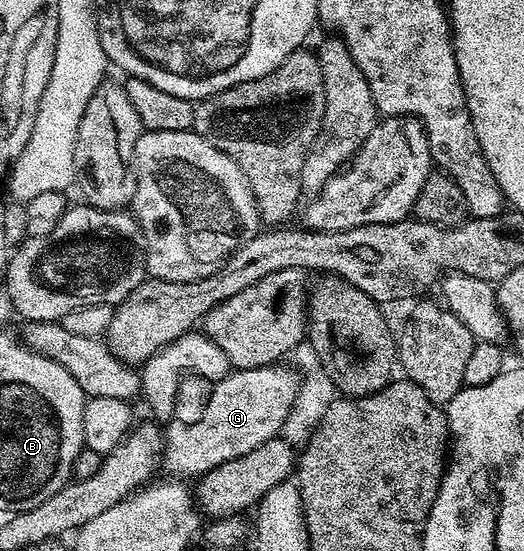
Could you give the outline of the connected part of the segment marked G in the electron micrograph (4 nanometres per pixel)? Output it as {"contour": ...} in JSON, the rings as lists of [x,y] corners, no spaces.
{"contour":[[[284,366],[229,370],[223,379],[211,384],[212,392],[200,411],[181,410],[173,414],[163,428],[163,470],[168,470],[172,477],[199,477],[277,438],[298,397],[301,384],[301,376],[291,366]]]}

